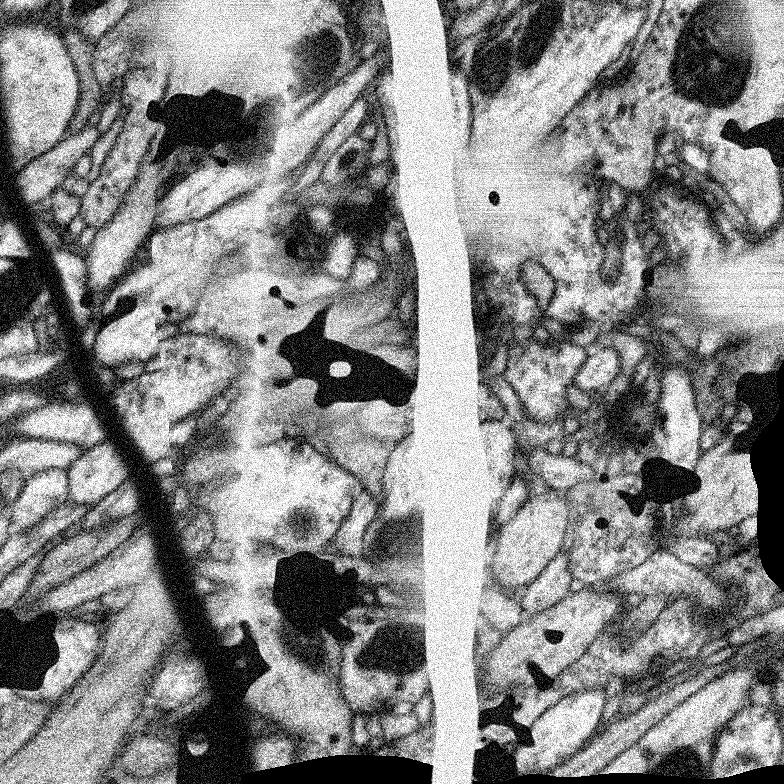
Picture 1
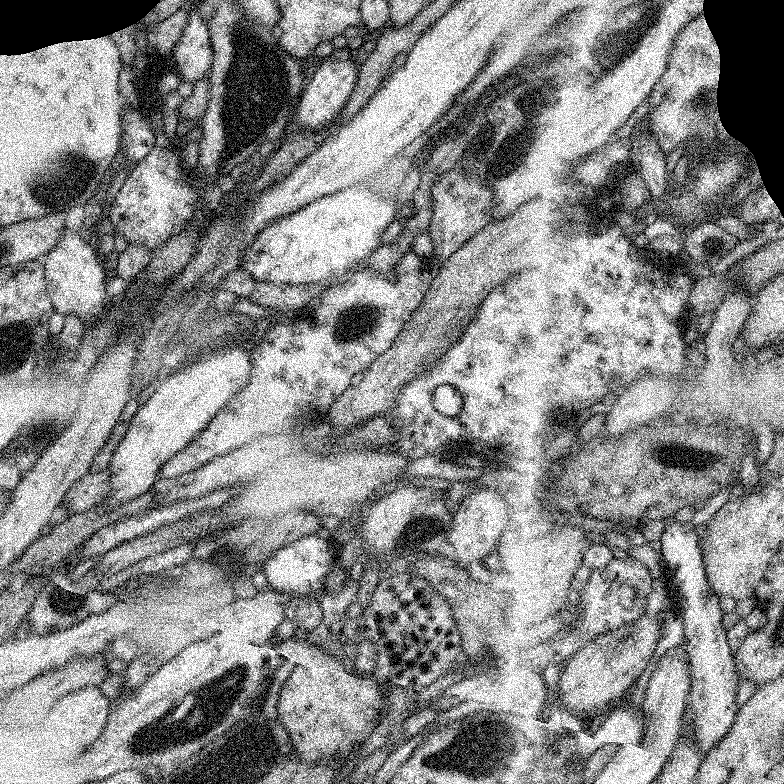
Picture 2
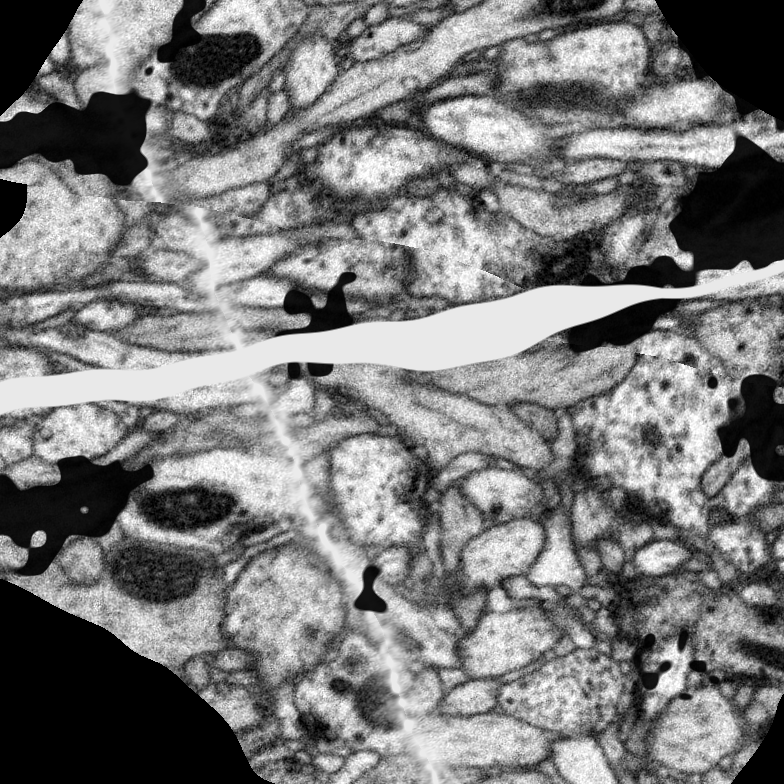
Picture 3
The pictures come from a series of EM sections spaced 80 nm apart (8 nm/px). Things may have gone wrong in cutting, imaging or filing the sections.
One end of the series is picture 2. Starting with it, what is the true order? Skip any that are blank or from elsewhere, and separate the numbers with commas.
2, 3, 1

